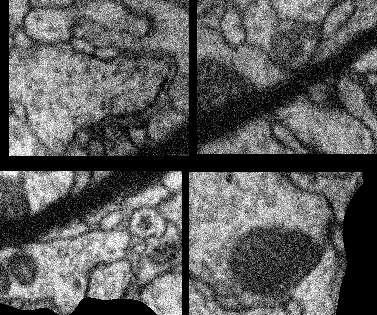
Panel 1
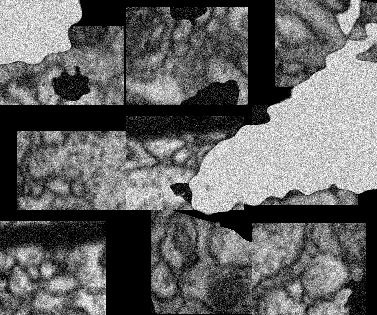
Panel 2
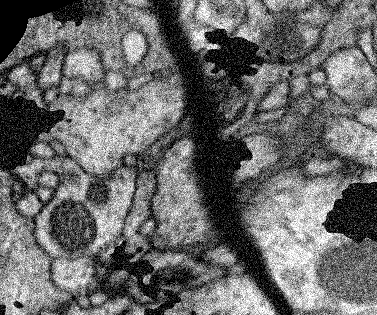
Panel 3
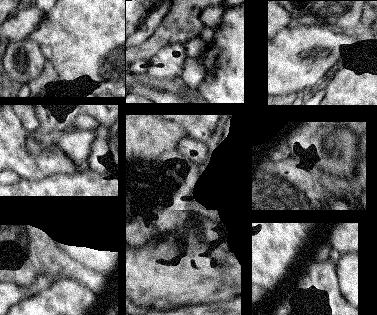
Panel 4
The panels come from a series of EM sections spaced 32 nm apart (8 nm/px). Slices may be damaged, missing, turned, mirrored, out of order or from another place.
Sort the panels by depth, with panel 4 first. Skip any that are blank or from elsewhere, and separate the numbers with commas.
4, 1, 2, 3

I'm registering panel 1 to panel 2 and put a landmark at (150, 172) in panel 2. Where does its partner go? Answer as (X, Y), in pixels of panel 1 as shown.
(83, 241)

